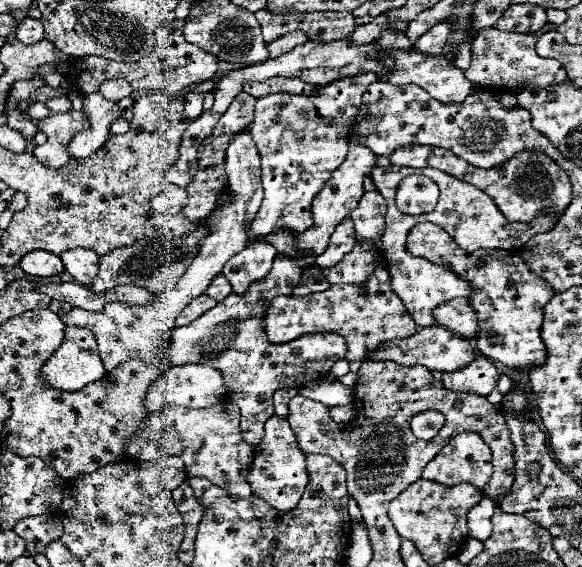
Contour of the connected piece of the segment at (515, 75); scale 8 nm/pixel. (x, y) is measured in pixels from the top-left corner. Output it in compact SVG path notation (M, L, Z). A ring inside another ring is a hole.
M496 28L480 30L472 42L472 64L464 72L470 82L480 88L494 88L494 90L524 90L524 88L546 88L552 84L566 82L566 70L560 62L540 58L534 50L536 40L544 30L536 34L516 34L516 32L502 32Z

